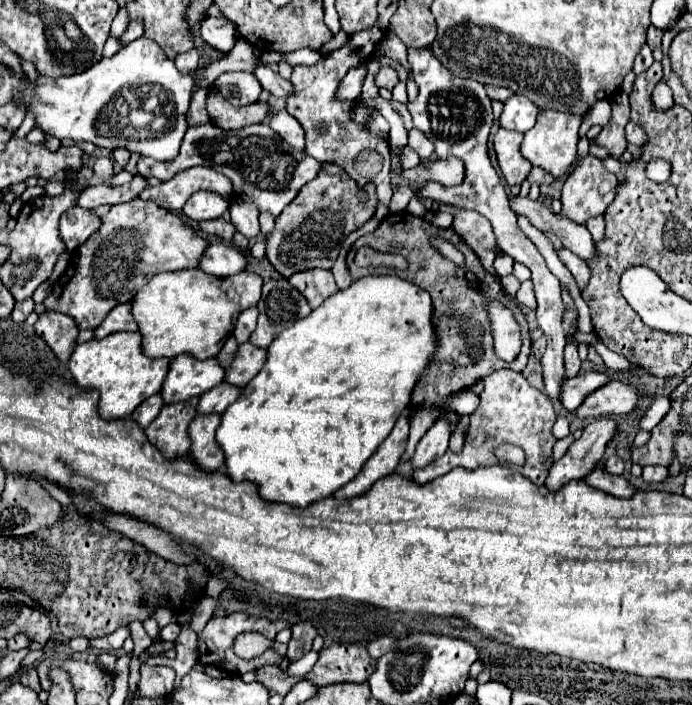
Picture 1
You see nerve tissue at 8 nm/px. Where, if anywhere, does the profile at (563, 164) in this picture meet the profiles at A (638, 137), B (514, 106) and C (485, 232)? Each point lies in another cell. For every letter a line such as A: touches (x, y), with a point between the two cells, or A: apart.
A: apart
B: touches (535, 122)
C: apart

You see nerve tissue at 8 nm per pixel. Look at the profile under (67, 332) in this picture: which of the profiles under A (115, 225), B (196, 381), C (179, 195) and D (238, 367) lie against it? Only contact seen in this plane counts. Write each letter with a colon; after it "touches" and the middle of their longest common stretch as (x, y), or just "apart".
A: touches (68, 316)
B: apart
C: apart
D: apart

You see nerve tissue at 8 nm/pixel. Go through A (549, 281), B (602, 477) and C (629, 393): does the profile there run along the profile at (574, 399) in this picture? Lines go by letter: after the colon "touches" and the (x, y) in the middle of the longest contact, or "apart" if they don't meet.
A: touches (560, 389)
B: apart
C: touches (591, 393)

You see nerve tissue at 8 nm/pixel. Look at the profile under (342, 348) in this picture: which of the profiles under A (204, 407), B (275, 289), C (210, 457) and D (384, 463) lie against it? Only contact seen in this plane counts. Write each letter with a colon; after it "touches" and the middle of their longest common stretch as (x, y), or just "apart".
A: touches (234, 401)
B: touches (289, 327)
C: touches (219, 443)
D: touches (370, 455)

